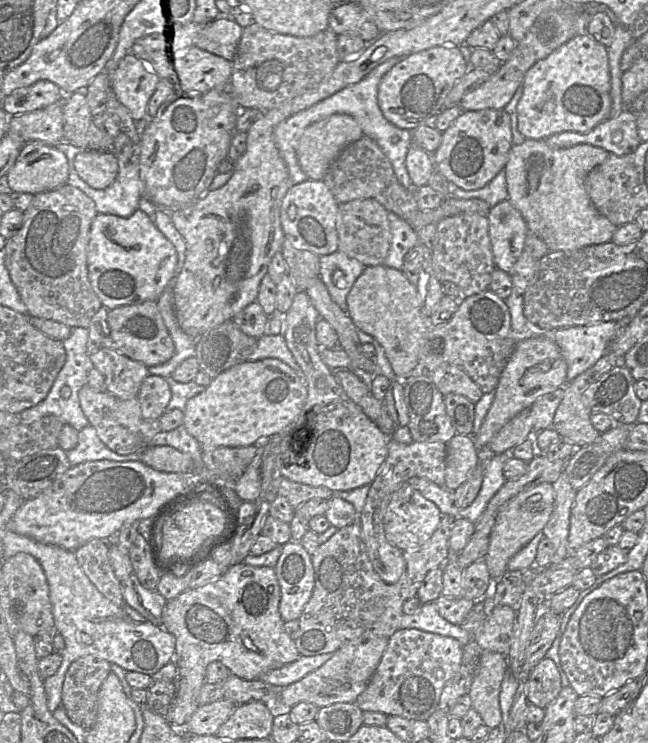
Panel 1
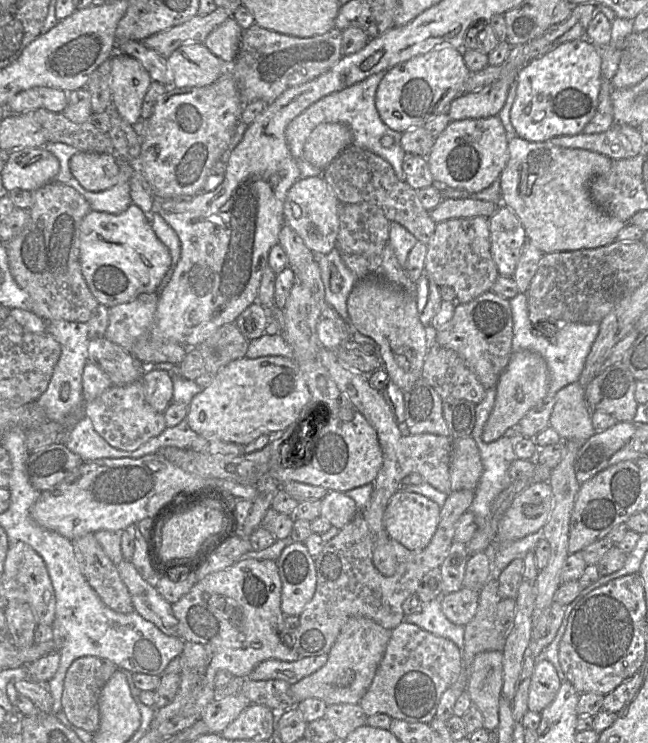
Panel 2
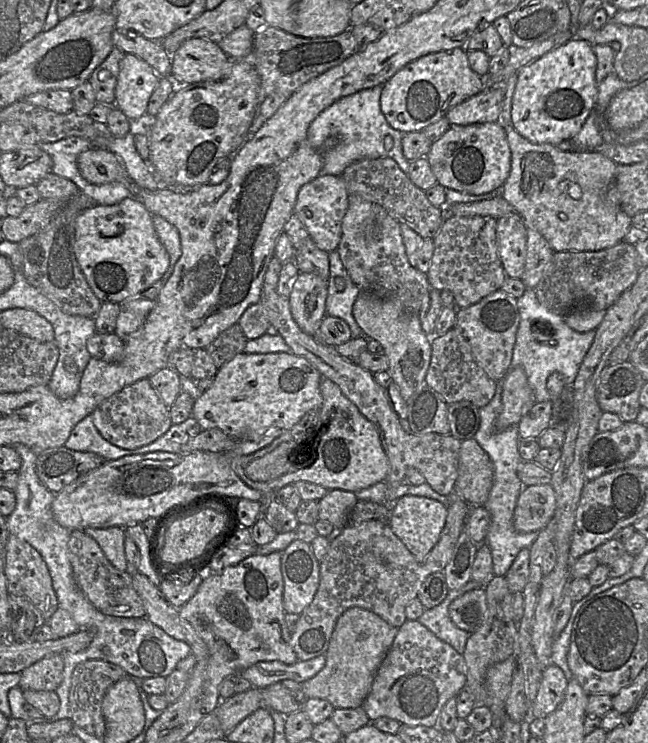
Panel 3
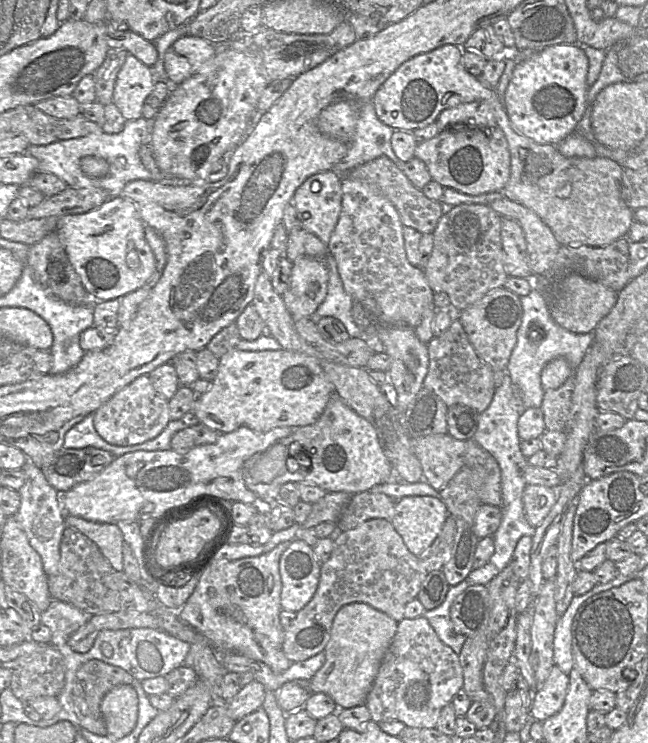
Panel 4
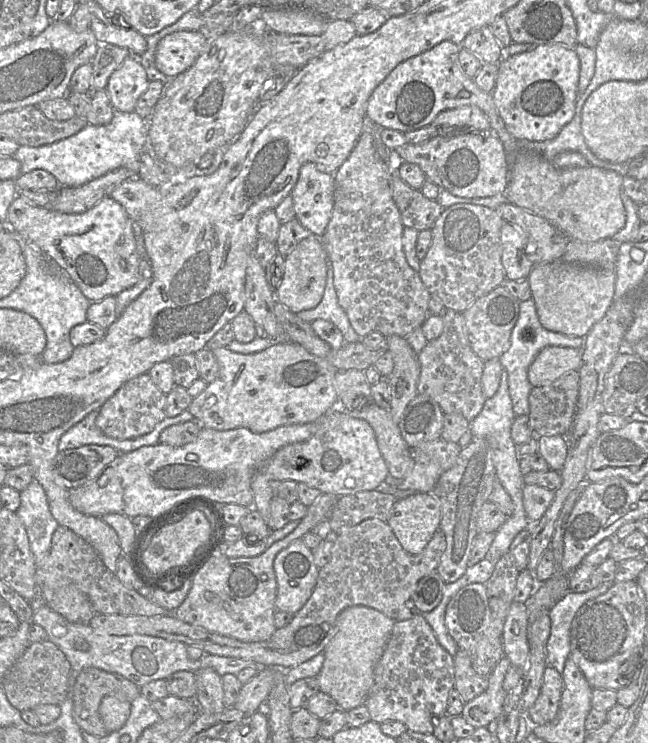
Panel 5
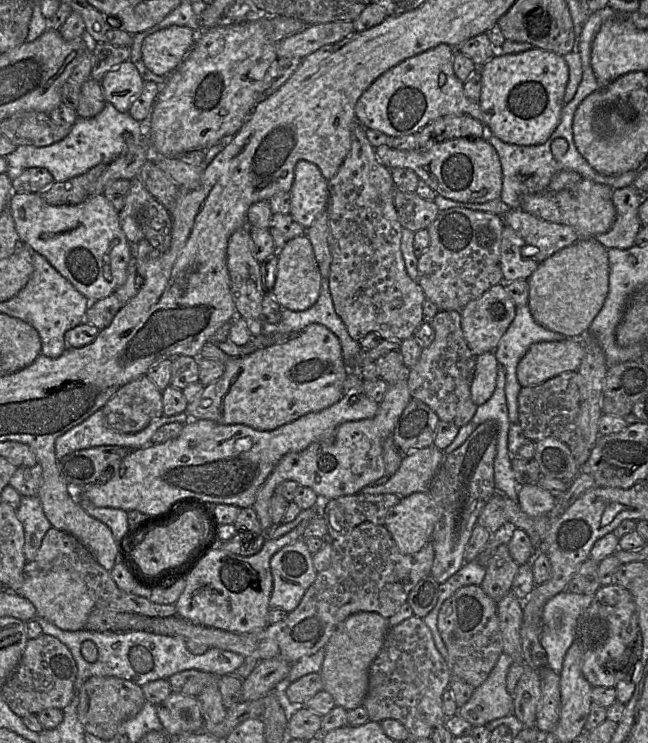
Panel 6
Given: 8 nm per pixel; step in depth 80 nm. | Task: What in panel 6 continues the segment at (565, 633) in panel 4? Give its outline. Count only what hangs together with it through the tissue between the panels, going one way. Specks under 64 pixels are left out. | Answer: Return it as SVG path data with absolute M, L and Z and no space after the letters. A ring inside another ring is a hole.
M567 589L551 598L544 607L540 642L546 651L547 666L560 674L565 654L575 641L578 618L595 594L576 594Z

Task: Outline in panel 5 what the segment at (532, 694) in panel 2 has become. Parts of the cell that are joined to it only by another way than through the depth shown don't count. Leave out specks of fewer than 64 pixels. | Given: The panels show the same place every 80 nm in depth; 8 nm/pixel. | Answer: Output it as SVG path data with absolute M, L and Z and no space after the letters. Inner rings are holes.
M547 665L539 696L527 711L531 725L544 725L556 719L560 708L562 690L562 675L555 668Z

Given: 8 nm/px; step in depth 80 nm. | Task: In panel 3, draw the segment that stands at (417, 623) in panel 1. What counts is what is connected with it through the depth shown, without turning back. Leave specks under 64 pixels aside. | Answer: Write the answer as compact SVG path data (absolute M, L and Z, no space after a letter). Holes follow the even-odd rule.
M470 580L464 586L456 590L449 590L446 598L437 606L424 610L417 619L428 628L436 637L452 646L458 653L462 654L465 649L469 633L458 628L449 616L450 603L465 592L480 588L478 582Z

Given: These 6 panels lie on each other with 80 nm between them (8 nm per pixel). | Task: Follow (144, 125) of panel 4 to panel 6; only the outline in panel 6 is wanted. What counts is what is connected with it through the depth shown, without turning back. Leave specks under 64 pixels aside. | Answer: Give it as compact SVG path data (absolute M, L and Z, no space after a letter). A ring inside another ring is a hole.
M111 103L92 118L78 118L69 134L62 140L45 147L18 146L5 158L8 162L7 176L13 180L24 170L33 167L47 169L54 182L63 182L86 173L94 166L110 164L119 155L125 153L129 145L139 145L145 140L144 123L128 113L119 112Z

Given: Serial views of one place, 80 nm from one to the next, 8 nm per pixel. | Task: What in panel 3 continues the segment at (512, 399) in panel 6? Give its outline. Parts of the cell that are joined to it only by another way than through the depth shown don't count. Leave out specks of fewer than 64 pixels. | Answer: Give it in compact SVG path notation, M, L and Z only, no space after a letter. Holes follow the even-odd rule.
M526 288L524 294L517 298L517 306L520 323L512 352L511 368L522 367L524 369L536 402L548 401L550 400L546 387L548 377L558 372L563 376L565 385L572 386L579 367L593 343L596 331L580 333L571 329L565 323L565 315L548 310L537 300L534 289ZM537 321L546 327L546 331L544 327L533 326L533 323Z

